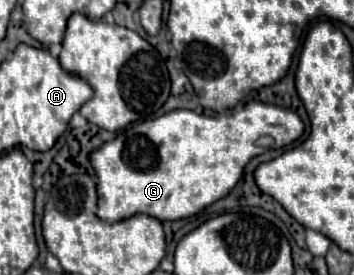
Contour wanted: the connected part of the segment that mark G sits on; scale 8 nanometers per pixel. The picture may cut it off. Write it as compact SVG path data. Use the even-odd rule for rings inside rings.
M260 101L218 117L176 109L154 121L134 123L90 155L98 177L98 217L106 223L118 223L138 213L160 221L188 219L226 197L250 159L268 149L286 147L302 133L304 123L294 111Z

